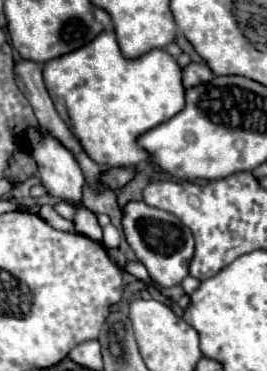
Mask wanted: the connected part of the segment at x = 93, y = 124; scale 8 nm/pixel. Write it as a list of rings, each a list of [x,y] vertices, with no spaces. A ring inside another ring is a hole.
[[[111,30],[101,32],[93,42],[89,42],[87,46],[75,52],[49,60],[43,66],[43,78],[45,78],[45,88],[49,90],[49,96],[53,98],[59,116],[65,120],[71,132],[81,140],[89,158],[109,168],[129,168],[147,160],[149,152],[145,152],[137,144],[137,138],[147,130],[159,126],[161,122],[167,122],[185,106],[181,68],[175,62],[175,58],[165,50],[151,50],[135,60],[129,60],[121,54],[117,38]]]

